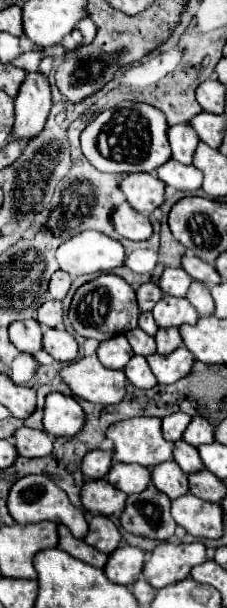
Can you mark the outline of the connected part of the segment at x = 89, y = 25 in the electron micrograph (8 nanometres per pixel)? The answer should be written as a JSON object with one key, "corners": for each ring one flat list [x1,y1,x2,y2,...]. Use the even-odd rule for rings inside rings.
{"corners":[[85,17,83,21,79,21,77,27,79,27,81,35,83,35,83,43,81,43,81,45,89,45,89,43,93,41,93,37,95,37,95,31,97,31,95,23,93,23,89,17]]}

